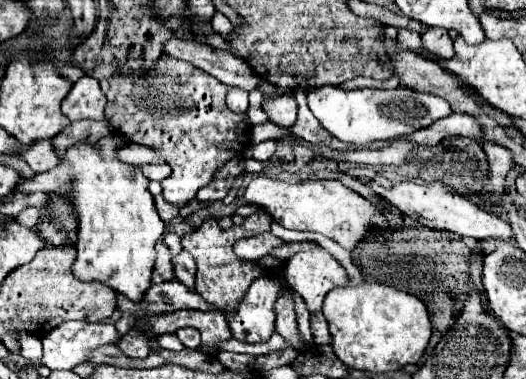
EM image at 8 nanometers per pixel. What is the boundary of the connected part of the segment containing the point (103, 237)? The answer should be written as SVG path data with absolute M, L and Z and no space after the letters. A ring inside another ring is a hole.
M77 143L51 171L31 179L19 177L17 189L23 193L59 191L71 195L75 211L79 213L77 259L71 267L73 275L79 281L99 281L115 293L129 297L129 301L141 301L151 287L151 273L157 257L155 243L165 231L165 223L157 215L147 185L149 179L137 167L117 159L117 147L99 149L97 145Z

